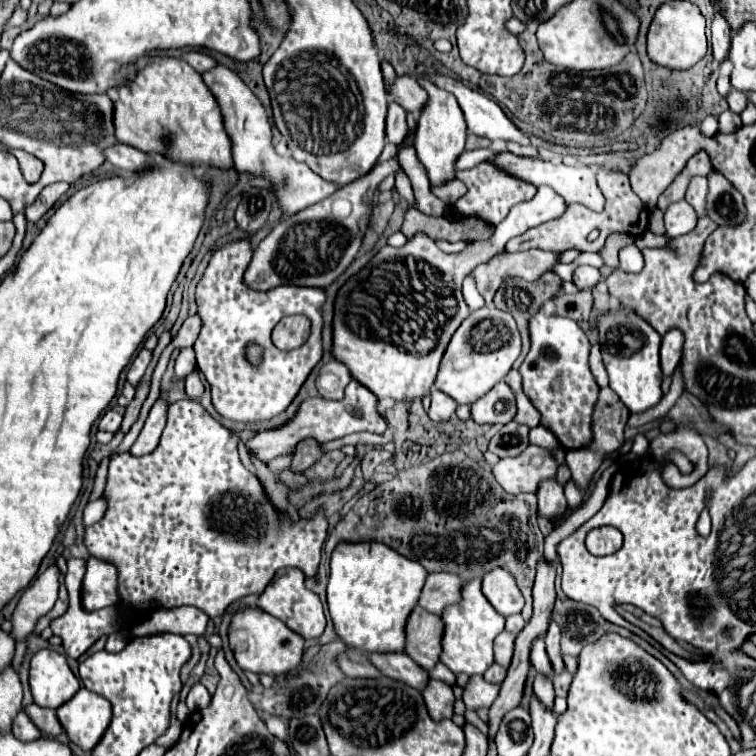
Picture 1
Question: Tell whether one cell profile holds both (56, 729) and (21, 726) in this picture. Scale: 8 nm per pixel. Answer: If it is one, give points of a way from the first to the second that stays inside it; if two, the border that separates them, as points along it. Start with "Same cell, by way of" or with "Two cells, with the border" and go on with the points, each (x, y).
Two cells, with the border (23, 708), (27, 716), (30, 716), (33, 724), (43, 734)

